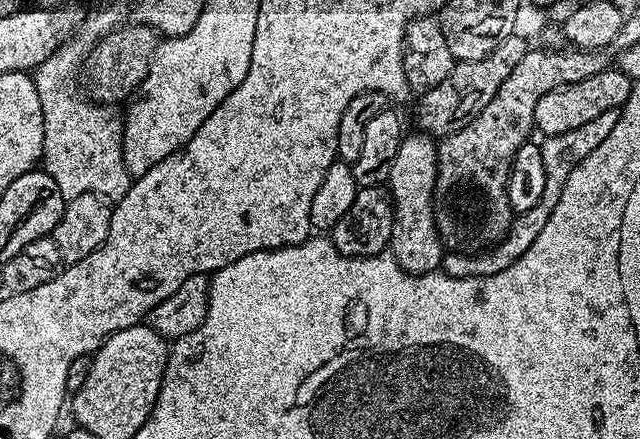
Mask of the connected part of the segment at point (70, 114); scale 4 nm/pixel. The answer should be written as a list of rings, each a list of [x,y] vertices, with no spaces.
[[[70,40],[59,47],[34,72],[39,99],[42,100],[42,116],[44,117],[44,156],[42,169],[51,176],[54,184],[58,184],[58,192],[62,192],[65,200],[83,194],[99,194],[105,200],[119,200],[126,196],[134,181],[126,168],[126,160],[122,156],[122,136],[124,135],[124,119],[115,105],[92,101],[82,90],[80,92],[80,76],[82,68],[76,65],[76,50],[80,50],[83,58],[87,57],[87,45],[80,40]]]

